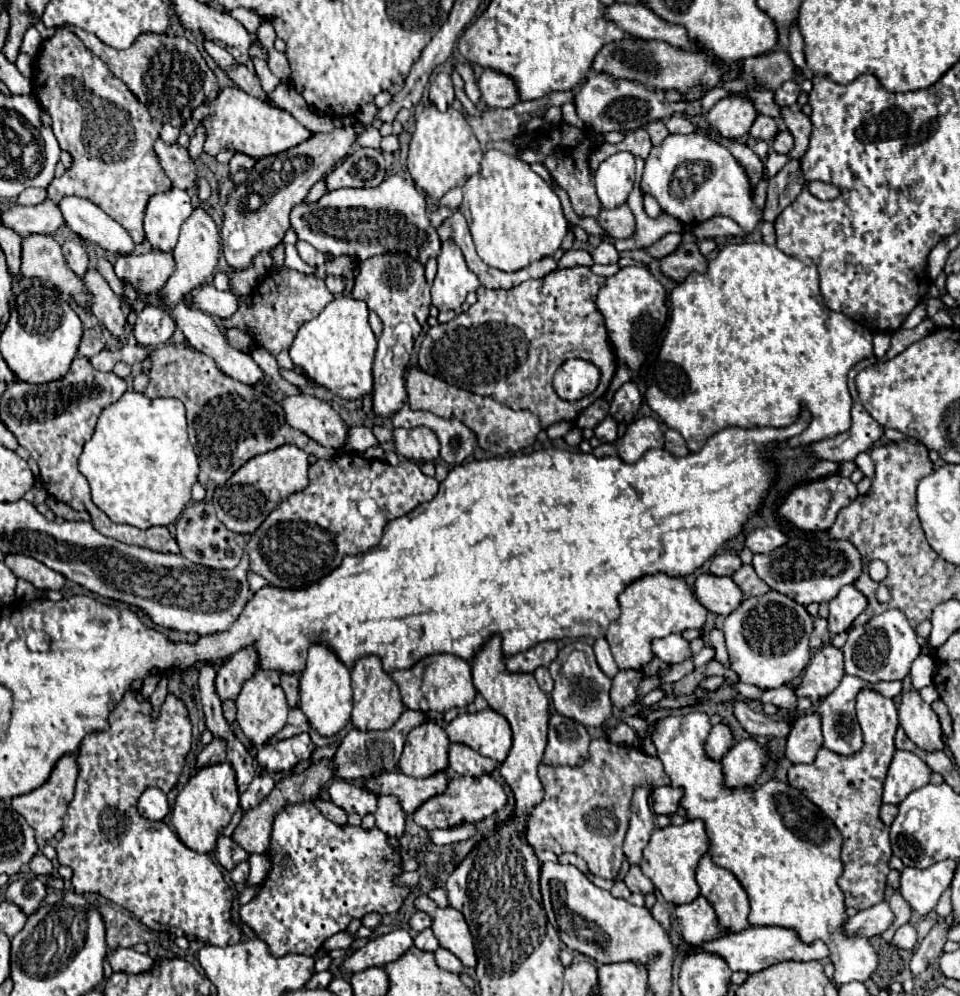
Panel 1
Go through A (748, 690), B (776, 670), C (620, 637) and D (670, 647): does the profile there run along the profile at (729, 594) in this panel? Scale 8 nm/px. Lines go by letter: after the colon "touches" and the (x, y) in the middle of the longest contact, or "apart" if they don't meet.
A: apart
B: touches (735, 609)
C: touches (699, 601)
D: apart

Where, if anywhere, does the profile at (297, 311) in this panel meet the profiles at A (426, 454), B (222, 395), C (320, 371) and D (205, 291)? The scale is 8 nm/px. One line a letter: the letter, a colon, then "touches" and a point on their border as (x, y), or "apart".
A: apart
B: apart
C: touches (310, 319)
D: touches (235, 310)

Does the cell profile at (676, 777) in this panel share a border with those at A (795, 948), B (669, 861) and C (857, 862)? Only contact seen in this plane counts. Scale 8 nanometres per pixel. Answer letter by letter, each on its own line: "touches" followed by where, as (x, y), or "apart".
A: touches (796, 935)
B: touches (705, 829)
C: touches (838, 831)

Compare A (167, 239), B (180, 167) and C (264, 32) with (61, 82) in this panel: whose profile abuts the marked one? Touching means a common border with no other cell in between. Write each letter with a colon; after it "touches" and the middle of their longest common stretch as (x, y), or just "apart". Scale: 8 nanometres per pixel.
A: touches (145, 209)
B: touches (160, 164)
C: apart

